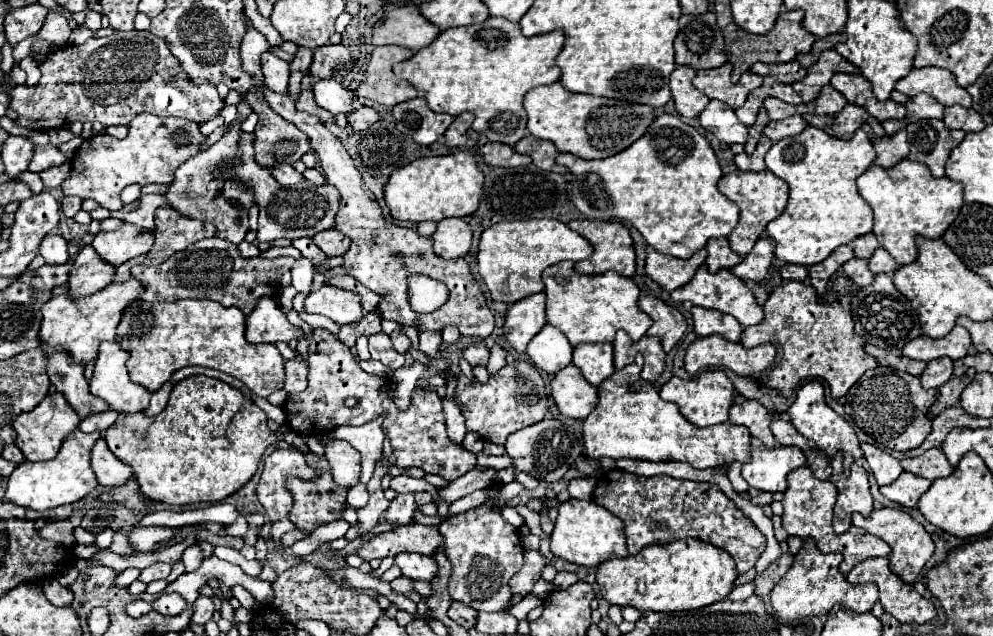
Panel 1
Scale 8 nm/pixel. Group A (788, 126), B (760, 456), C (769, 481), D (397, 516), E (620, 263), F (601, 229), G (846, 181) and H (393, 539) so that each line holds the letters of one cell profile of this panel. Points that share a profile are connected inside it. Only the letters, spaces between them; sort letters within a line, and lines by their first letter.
A
B C
D
E F
G
H

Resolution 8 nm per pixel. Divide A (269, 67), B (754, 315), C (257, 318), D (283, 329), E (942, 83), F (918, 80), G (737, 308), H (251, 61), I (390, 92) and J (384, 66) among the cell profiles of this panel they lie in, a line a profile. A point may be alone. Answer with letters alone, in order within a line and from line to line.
A
B G
C D
E F
H
I J

